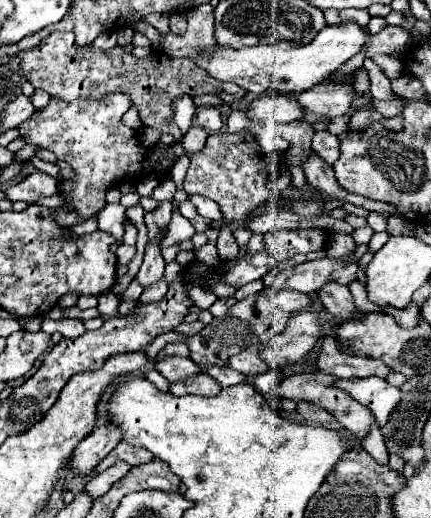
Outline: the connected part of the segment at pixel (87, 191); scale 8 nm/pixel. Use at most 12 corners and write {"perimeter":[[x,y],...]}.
{"perimeter":[[124,93],[50,97],[18,127],[74,169],[62,229],[98,215],[108,189],[168,177],[168,145],[140,145]]}

